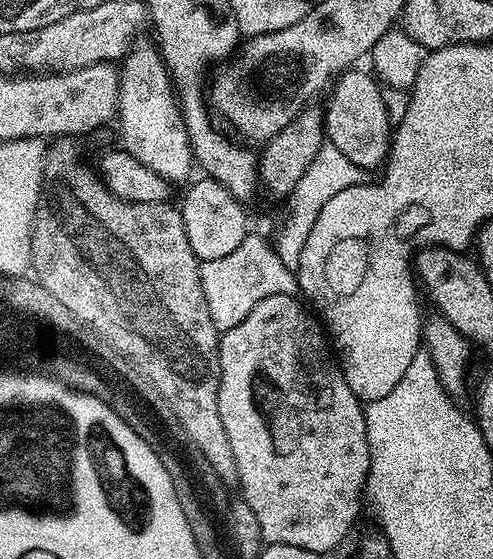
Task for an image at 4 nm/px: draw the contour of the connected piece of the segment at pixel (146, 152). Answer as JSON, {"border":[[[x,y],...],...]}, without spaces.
{"border":[[[152,43],[140,44],[133,44],[129,48],[118,69],[120,90],[116,108],[120,121],[119,144],[130,155],[134,155],[142,167],[154,171],[163,181],[187,182],[188,172],[194,169],[192,144],[184,126],[184,115],[180,111],[172,78],[168,75],[159,48]]]}

